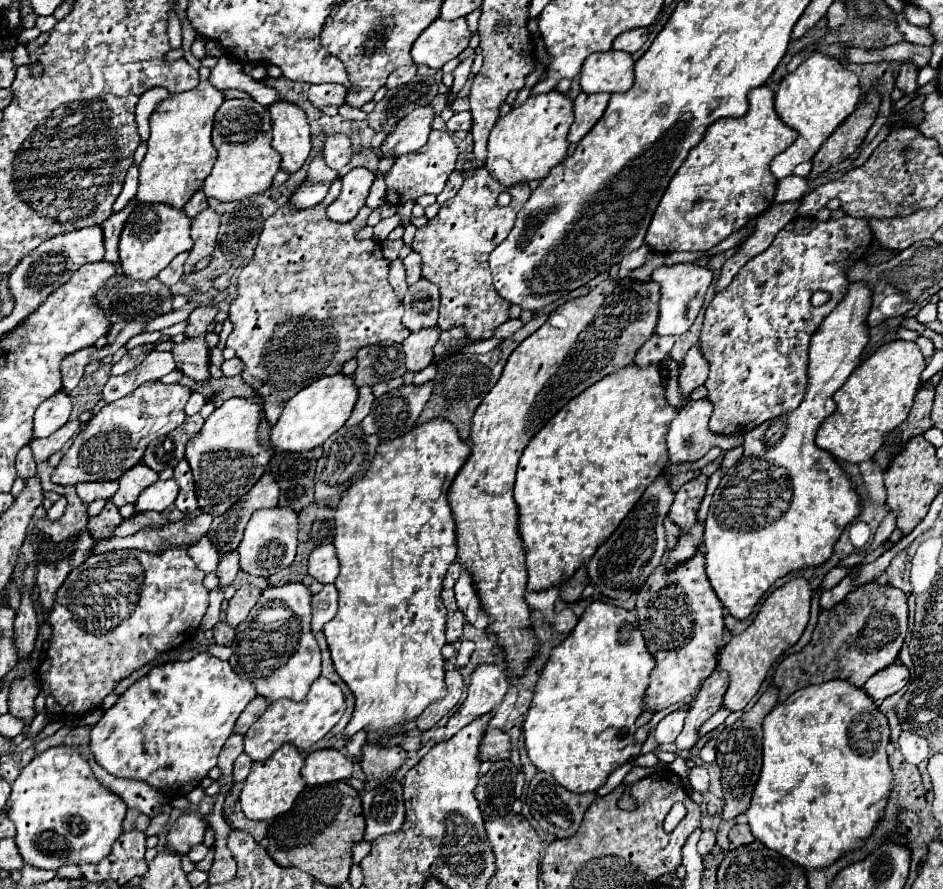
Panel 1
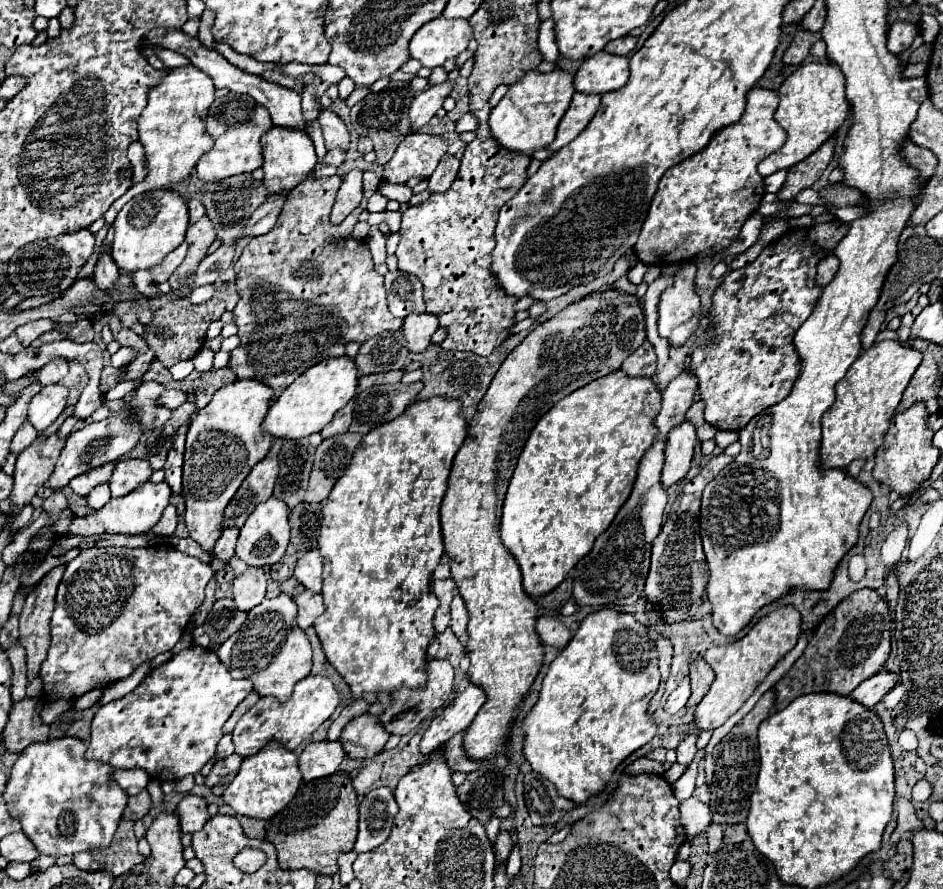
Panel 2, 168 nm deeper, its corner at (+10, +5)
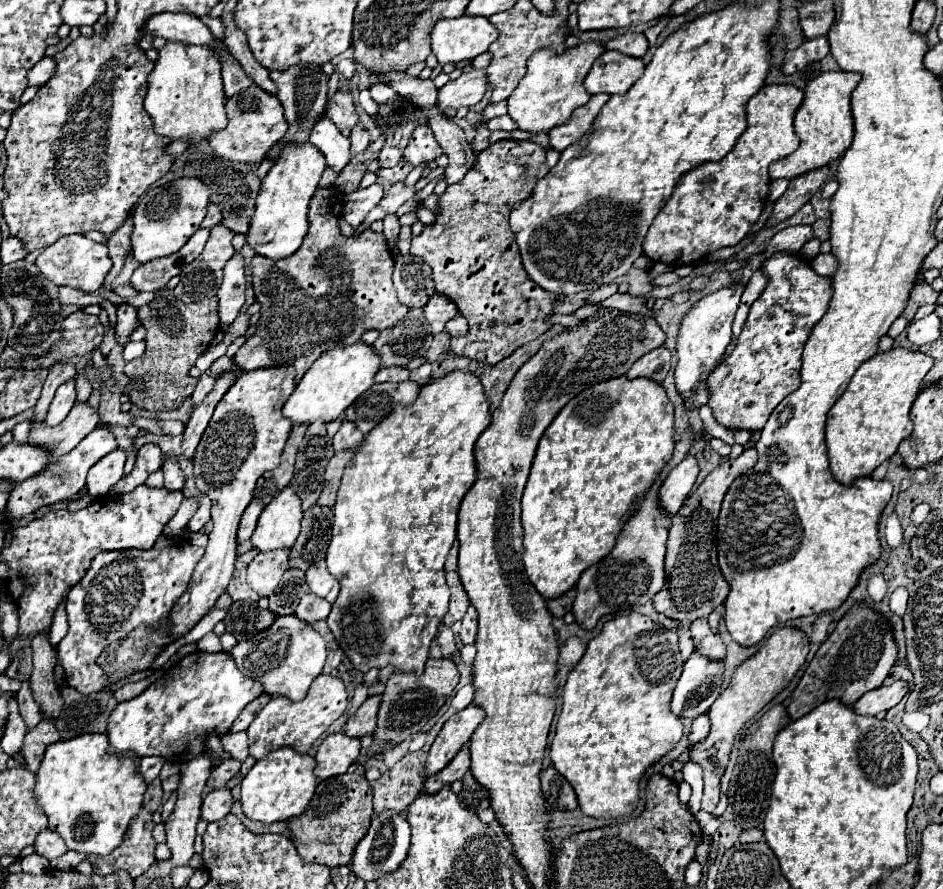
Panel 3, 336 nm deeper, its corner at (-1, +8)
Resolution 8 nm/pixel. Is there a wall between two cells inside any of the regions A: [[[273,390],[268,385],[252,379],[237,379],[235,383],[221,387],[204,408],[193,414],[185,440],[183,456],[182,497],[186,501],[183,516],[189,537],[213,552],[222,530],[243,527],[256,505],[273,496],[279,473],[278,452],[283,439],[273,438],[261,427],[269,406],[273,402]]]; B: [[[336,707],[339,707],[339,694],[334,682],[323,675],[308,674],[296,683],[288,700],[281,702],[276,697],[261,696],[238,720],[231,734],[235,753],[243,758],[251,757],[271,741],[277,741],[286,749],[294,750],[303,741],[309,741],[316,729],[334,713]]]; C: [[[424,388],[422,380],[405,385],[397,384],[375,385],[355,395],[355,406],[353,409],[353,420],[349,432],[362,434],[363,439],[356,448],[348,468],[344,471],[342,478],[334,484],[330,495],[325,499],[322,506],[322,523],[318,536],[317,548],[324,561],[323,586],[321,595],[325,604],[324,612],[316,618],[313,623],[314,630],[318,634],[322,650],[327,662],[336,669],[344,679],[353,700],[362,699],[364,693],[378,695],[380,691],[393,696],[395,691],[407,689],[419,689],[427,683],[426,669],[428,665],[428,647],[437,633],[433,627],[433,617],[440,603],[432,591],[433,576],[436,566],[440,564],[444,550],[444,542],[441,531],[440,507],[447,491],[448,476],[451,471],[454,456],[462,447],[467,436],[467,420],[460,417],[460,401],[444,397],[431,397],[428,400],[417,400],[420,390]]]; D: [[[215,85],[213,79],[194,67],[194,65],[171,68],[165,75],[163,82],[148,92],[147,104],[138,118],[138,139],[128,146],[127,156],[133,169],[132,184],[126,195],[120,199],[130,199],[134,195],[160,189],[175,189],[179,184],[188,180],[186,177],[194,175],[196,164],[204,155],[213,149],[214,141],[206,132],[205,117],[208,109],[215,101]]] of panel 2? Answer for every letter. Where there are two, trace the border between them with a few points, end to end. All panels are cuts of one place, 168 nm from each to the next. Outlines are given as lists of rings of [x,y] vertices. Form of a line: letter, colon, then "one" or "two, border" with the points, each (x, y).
A: two, border (274, 439), (265, 455), (249, 471), (225, 506), (220, 521), (221, 530)
B: one
C: two, border (416, 399), (397, 417), (377, 426), (363, 436)
D: two, border (137, 142), (142, 145), (145, 174), (139, 181), (132, 183)

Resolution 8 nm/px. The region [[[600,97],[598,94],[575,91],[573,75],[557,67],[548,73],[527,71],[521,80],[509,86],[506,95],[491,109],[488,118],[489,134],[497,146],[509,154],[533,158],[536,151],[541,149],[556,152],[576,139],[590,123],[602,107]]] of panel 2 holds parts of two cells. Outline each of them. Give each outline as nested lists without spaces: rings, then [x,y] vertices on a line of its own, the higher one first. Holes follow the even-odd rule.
[[[557,67],[548,73],[527,71],[521,80],[509,86],[506,95],[491,109],[488,125],[492,140],[506,153],[533,158],[536,151],[551,146],[574,93],[573,75]]]
[[[575,91],[570,107],[566,110],[564,117],[562,117],[557,127],[557,135],[551,146],[547,147],[547,149],[556,152],[576,139],[588,123],[590,123],[594,114],[602,107],[600,97],[601,95],[598,94],[584,94]]]

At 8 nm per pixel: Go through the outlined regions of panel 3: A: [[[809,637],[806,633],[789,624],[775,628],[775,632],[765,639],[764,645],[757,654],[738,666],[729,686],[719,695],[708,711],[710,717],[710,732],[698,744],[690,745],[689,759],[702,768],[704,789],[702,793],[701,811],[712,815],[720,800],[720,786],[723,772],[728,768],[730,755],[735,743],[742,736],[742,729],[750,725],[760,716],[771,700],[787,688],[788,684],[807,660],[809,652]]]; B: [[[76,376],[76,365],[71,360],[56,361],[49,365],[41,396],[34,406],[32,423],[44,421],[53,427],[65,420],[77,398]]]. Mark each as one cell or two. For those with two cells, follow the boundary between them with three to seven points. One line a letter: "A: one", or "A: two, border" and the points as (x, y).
A: one
B: two, border (73, 379), (67, 379), (55, 391), (44, 415), (44, 420)

